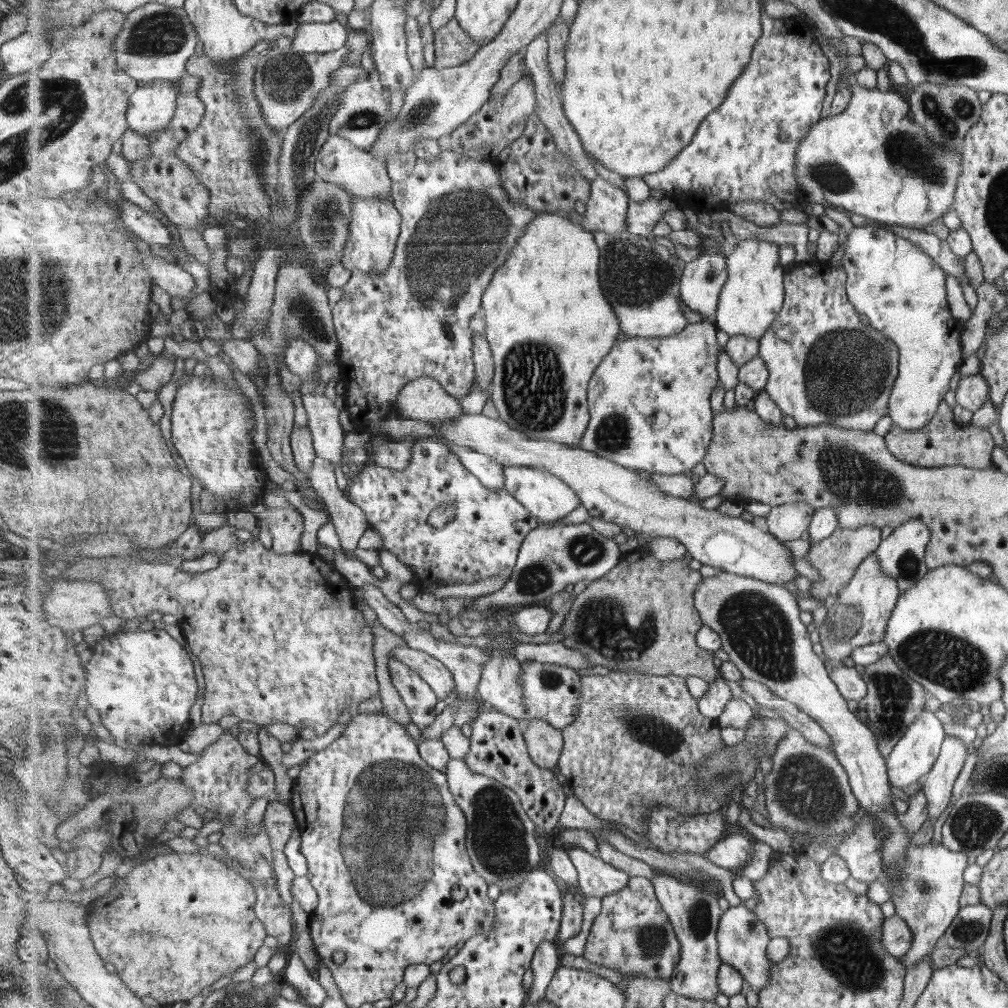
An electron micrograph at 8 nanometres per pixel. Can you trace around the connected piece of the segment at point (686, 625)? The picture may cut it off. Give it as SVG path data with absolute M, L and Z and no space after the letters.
M633 547L611 572L591 582L573 599L562 624L562 643L581 651L591 665L607 667L609 672L635 670L652 675L695 676L709 683L715 682L722 677L717 654L700 648L696 642L696 635L704 624L693 604L693 597L703 580L699 571L691 569L687 558L677 562L660 561L653 553Z

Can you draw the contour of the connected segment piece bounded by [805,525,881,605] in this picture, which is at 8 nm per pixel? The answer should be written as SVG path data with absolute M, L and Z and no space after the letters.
M865 525L855 530L838 527L825 540L813 541L812 543L809 540L810 548L805 558L818 570L821 580L821 582L812 584L811 596L815 600L821 599L826 605L832 602L850 584L863 560L874 553L880 544L879 536L881 536L881 528Z

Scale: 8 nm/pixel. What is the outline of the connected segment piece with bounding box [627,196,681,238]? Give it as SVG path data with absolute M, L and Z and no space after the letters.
M664 196L661 201L649 198L643 202L630 201L628 210L628 230L634 234L651 238L655 225L664 220L664 212L677 209L681 202Z

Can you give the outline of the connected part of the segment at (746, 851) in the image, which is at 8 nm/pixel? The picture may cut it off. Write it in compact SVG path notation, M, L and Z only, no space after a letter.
M738 830L722 838L706 852L705 858L717 867L735 872L741 870L751 860L753 843L751 836Z

